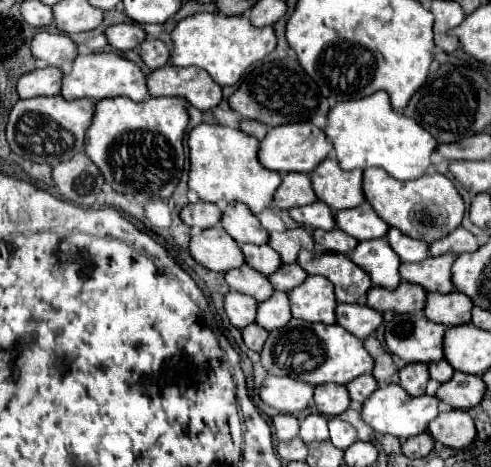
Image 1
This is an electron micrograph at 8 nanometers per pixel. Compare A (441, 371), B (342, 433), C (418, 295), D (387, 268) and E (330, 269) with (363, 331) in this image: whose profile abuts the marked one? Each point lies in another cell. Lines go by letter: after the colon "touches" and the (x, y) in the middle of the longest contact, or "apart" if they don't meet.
A: apart
B: apart
C: touches (373, 308)
D: apart
E: touches (348, 302)

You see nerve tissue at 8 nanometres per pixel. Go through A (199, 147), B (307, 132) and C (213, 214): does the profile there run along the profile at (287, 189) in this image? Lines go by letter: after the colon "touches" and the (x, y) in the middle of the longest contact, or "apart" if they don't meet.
A: touches (275, 191)
B: touches (297, 171)
C: apart

